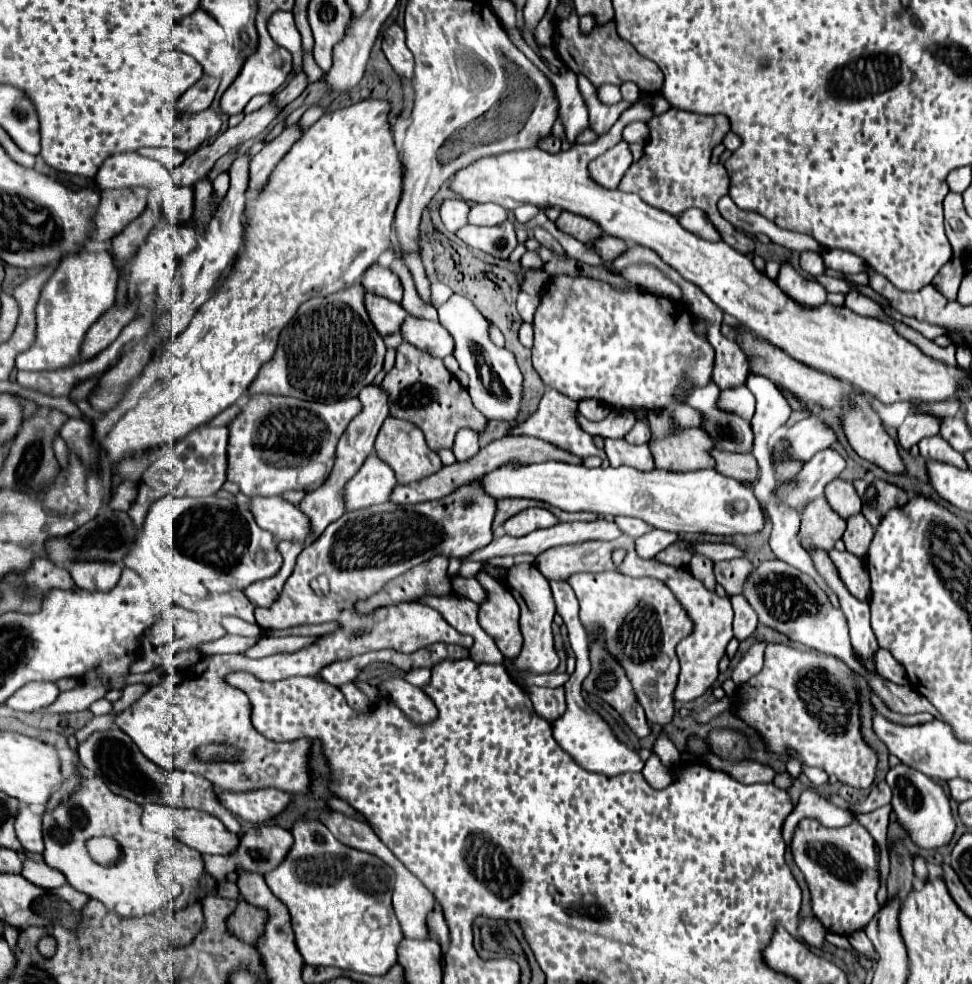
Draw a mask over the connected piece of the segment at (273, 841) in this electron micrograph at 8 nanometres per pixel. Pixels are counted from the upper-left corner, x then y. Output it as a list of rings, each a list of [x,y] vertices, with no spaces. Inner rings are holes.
[[[258,825],[258,827],[248,829],[242,835],[240,849],[234,855],[228,855],[228,857],[204,857],[202,855],[202,861],[204,861],[204,869],[208,873],[212,873],[212,877],[218,881],[224,881],[226,873],[230,873],[238,867],[244,867],[248,871],[256,871],[256,873],[264,875],[266,871],[280,865],[280,861],[286,857],[290,847],[292,847],[292,833],[288,829],[282,829],[280,825]]]

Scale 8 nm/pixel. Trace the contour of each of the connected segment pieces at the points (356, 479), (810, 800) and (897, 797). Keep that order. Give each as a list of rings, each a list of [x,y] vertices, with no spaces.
[[[368,455],[360,471],[346,485],[346,505],[348,509],[364,509],[384,503],[394,485],[394,471],[376,455]]]
[[[806,789],[806,791],[800,795],[794,811],[792,811],[792,813],[786,817],[786,821],[784,821],[782,837],[784,837],[784,843],[786,843],[786,845],[790,845],[792,835],[794,835],[794,829],[796,829],[796,825],[798,825],[804,817],[816,819],[816,821],[820,821],[824,827],[844,827],[844,825],[850,825],[850,823],[854,821],[852,813],[836,807],[836,805],[830,803],[828,799],[824,799],[824,797],[820,797],[818,793]]]
[[[900,763],[888,771],[886,783],[892,787],[890,805],[896,815],[896,821],[908,833],[908,837],[914,845],[918,845],[920,849],[938,849],[952,841],[956,823],[950,813],[948,795],[936,781],[932,781],[924,773],[918,773],[916,769],[910,769],[908,765]]]

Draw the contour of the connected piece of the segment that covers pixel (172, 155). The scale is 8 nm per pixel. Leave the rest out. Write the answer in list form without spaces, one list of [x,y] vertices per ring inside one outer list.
[[[166,147],[166,149],[150,149],[148,157],[154,159],[154,161],[158,159],[158,163],[162,163],[162,165],[182,165],[188,155],[186,153],[180,153],[176,149]]]

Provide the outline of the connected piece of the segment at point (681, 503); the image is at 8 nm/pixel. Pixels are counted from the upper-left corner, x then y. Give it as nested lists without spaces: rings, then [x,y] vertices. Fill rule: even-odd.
[[[560,461],[532,463],[532,465],[506,465],[494,469],[478,479],[488,497],[528,497],[554,505],[562,511],[592,511],[598,515],[628,515],[638,517],[654,529],[684,533],[756,533],[764,527],[764,515],[752,489],[740,481],[720,475],[714,469],[698,471],[638,471],[634,467],[608,467],[590,469],[584,465],[570,465]]]

